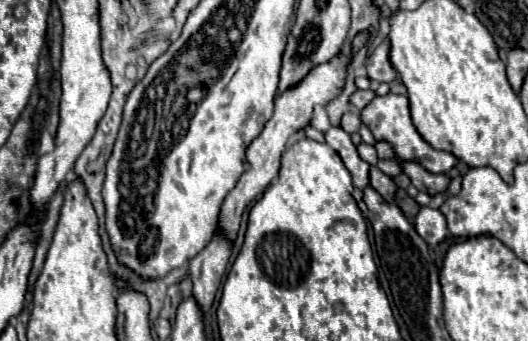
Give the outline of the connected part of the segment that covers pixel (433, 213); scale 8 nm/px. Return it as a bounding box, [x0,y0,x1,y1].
[414,206,448,246]

